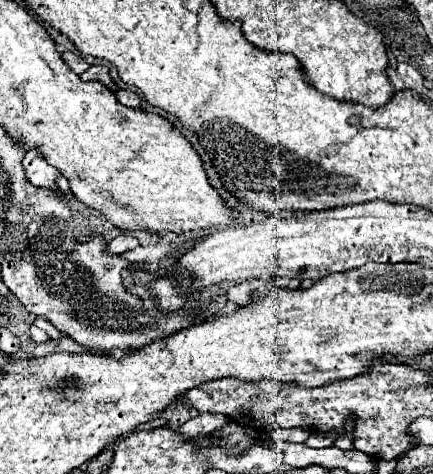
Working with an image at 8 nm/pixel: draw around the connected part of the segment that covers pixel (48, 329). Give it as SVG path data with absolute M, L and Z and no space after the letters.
M36 318L36 320L34 320L34 326L42 328L52 340L60 340L60 338L62 338L62 332L58 332L58 330L56 330L48 320L44 320L44 318Z

